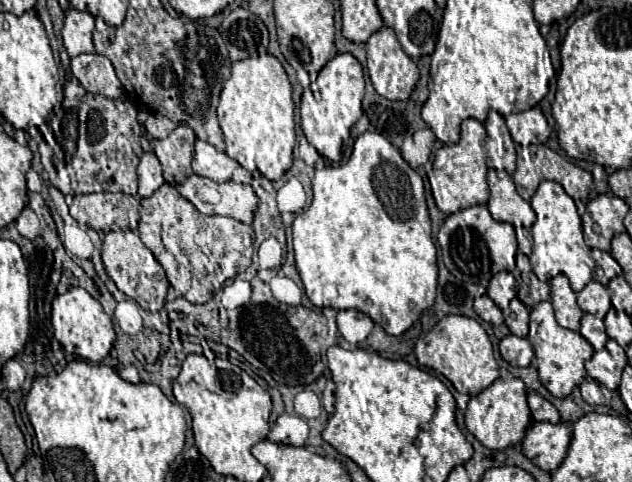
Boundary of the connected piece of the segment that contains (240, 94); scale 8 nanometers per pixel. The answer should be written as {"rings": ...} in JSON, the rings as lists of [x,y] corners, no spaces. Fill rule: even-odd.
{"rings":[[[263,55],[257,59],[245,59],[233,63],[231,77],[225,81],[217,115],[219,125],[225,133],[225,153],[235,159],[241,166],[250,172],[259,171],[269,181],[281,179],[293,161],[293,147],[295,147],[295,105],[291,99],[291,83],[281,65],[281,61],[273,55]]]}

